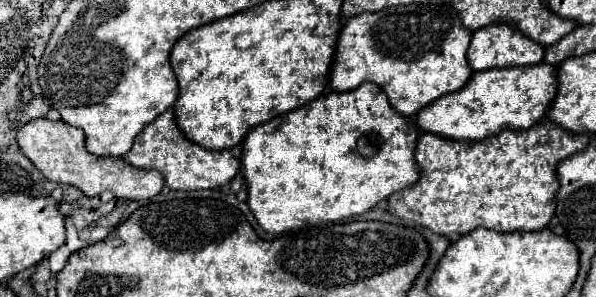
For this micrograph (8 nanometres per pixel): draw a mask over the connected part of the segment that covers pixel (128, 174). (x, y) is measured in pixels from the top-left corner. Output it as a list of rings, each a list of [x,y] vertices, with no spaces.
[[[34,119],[26,123],[22,129],[18,129],[16,135],[20,151],[32,161],[32,165],[44,175],[44,179],[54,183],[64,183],[80,189],[86,197],[96,197],[102,191],[112,191],[118,199],[150,199],[156,193],[160,193],[164,181],[160,173],[154,171],[142,171],[134,169],[132,165],[126,165],[120,157],[94,157],[92,153],[86,153],[84,149],[84,137],[82,131],[66,125],[64,121],[50,121],[50,119]]]

